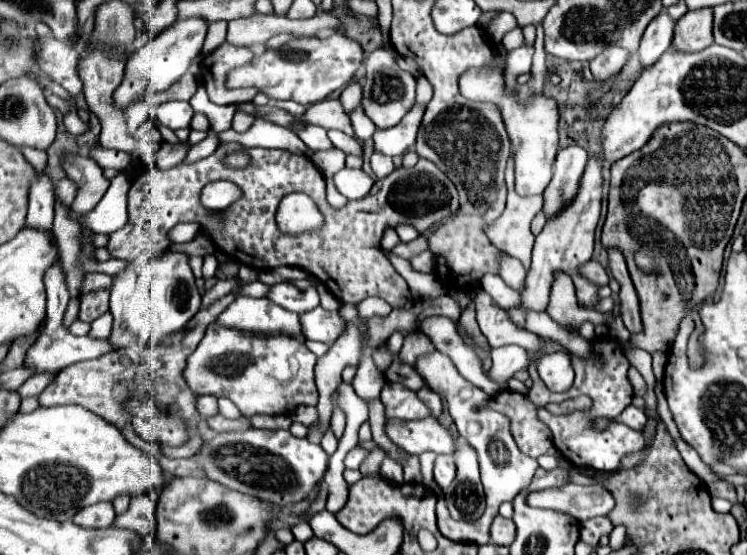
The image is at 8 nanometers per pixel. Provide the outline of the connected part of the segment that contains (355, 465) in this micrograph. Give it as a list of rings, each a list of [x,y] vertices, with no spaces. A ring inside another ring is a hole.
[[[354,447],[352,451],[348,451],[346,459],[344,459],[344,465],[346,469],[360,469],[362,461],[368,457],[368,451],[362,449],[362,447]]]

